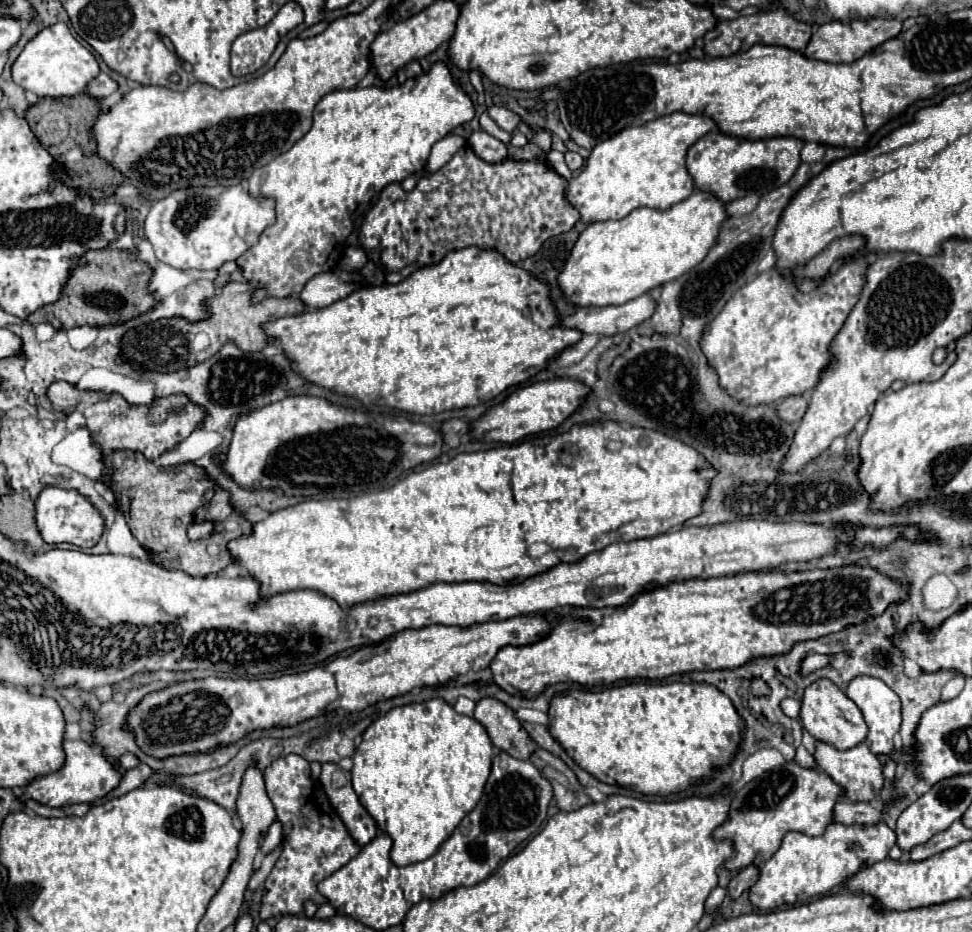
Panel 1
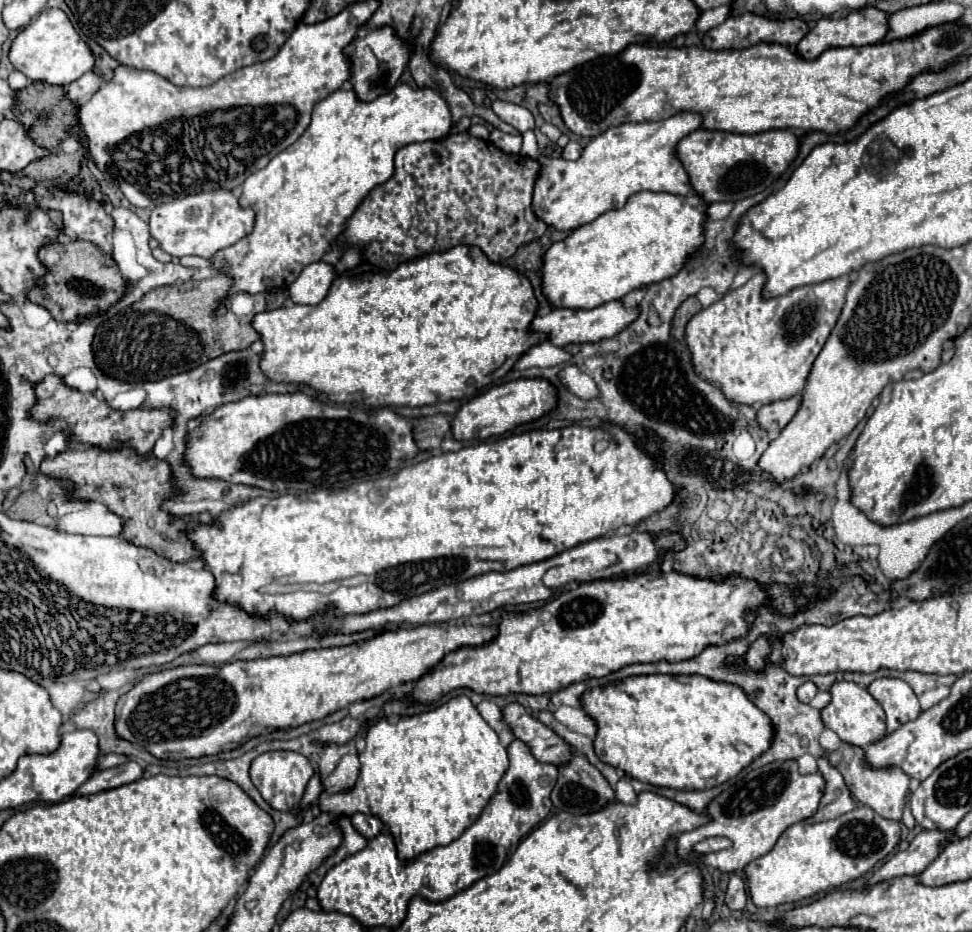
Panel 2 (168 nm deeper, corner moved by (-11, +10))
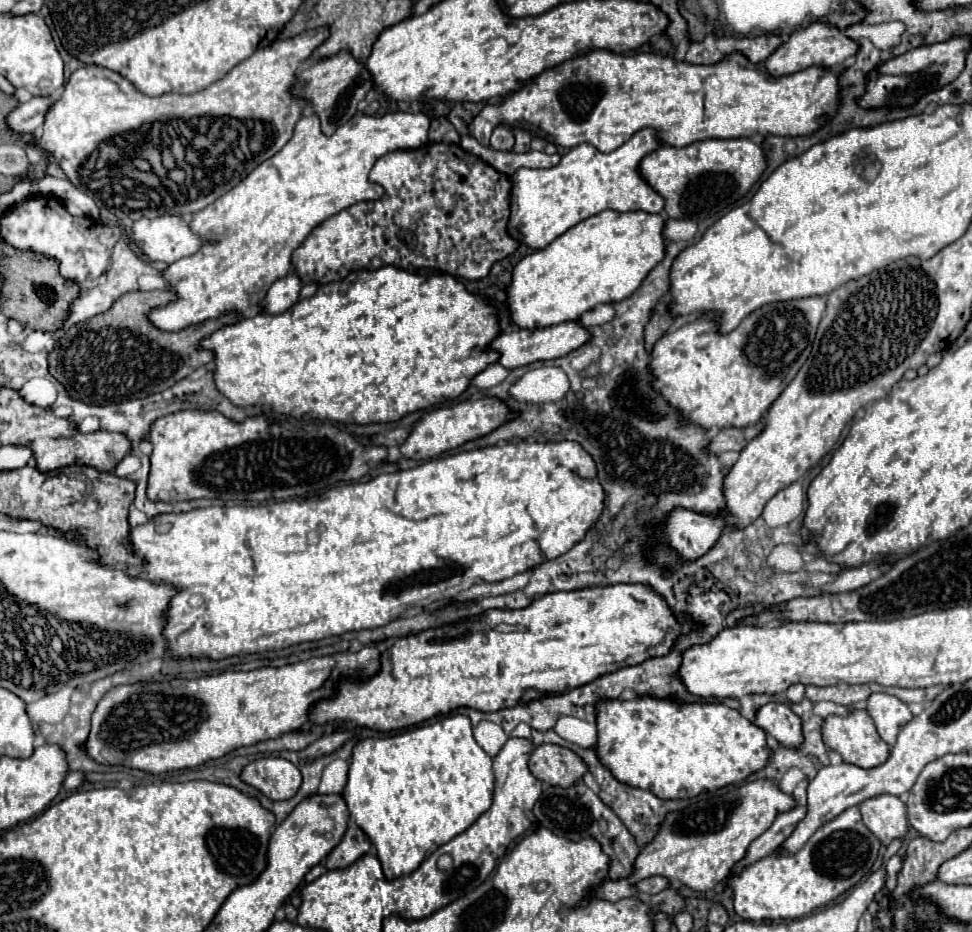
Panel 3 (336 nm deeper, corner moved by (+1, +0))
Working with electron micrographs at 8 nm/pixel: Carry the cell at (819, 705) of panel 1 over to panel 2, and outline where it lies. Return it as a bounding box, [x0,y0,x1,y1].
[822,681,886,747]

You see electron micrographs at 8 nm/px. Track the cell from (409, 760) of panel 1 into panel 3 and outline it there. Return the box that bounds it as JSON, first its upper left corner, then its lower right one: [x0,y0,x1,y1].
[342,715,494,879]

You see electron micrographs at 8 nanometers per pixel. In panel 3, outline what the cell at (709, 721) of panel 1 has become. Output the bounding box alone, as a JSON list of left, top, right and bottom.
[596,695,770,799]

